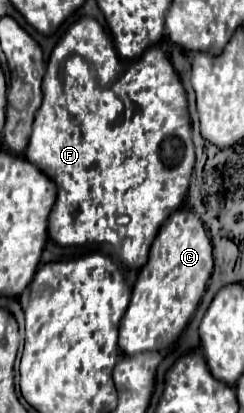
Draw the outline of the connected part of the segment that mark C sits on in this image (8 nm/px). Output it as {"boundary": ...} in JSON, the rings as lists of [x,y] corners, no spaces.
{"boundary":[[[180,207],[162,223],[162,227],[150,247],[148,263],[138,273],[138,279],[132,289],[130,305],[120,321],[118,347],[126,355],[134,355],[134,353],[142,353],[142,351],[160,351],[160,349],[168,347],[172,341],[176,341],[178,335],[182,333],[182,329],[186,327],[188,319],[196,311],[198,301],[204,295],[206,281],[208,281],[210,273],[212,273],[212,243],[204,229],[204,223],[194,213],[194,209]]]}

